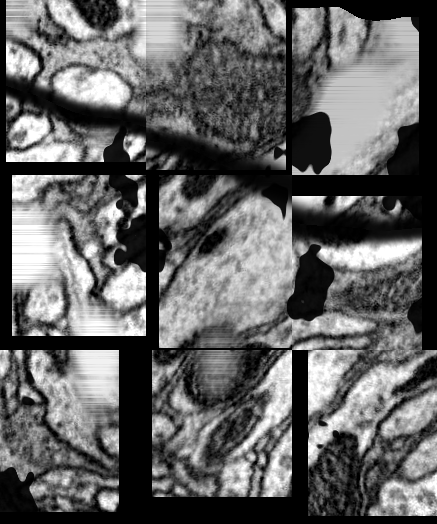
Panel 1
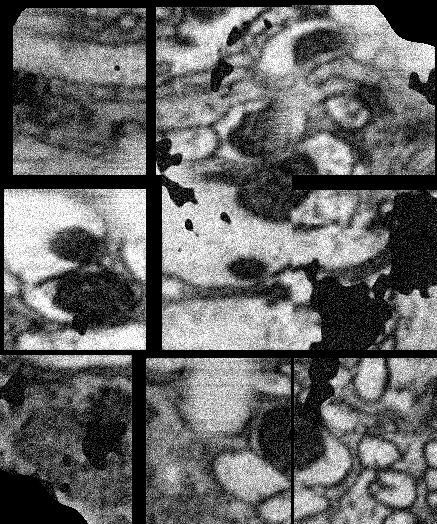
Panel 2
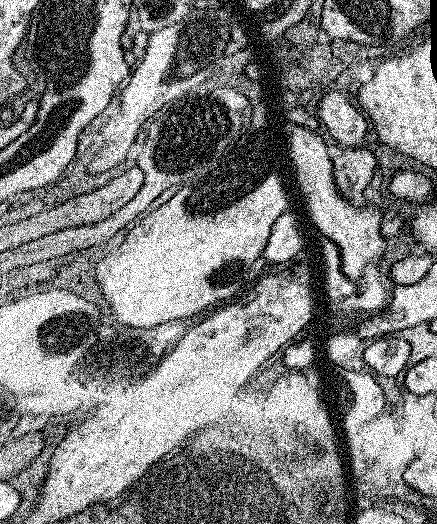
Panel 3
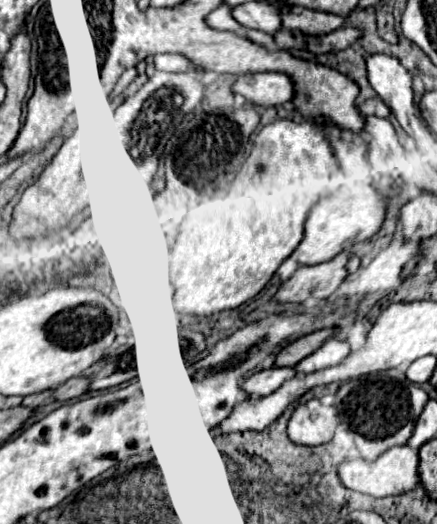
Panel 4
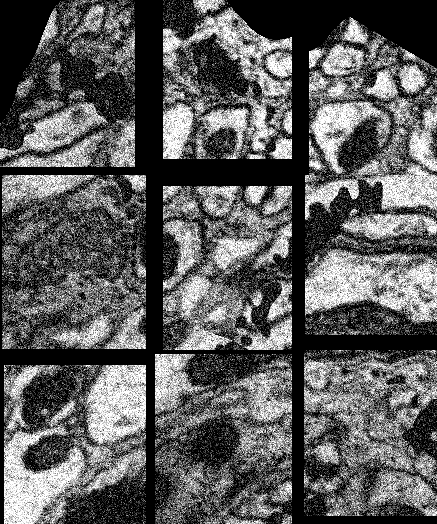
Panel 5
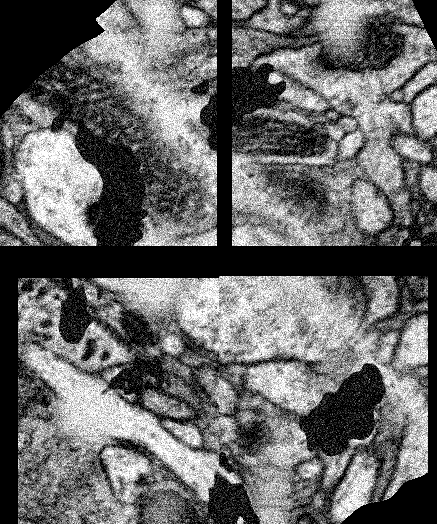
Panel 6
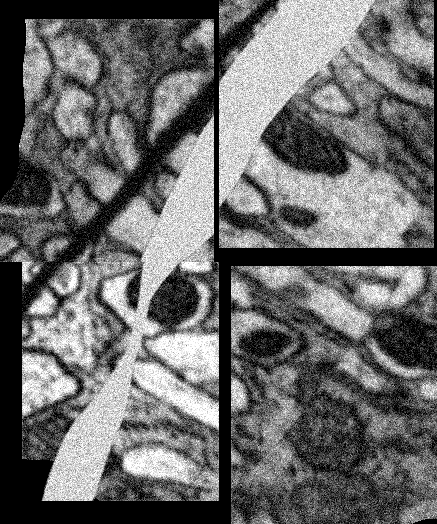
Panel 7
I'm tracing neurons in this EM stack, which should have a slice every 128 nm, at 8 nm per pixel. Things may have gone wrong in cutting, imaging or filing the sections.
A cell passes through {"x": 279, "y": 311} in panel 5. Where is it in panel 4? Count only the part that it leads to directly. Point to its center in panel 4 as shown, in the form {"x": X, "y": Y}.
{"x": 351, "y": 218}

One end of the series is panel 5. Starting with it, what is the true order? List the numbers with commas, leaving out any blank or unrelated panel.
5, 7, 2, 3, 1, 4, 6

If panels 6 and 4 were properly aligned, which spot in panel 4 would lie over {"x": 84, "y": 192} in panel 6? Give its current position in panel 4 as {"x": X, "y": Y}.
{"x": 51, "y": 334}

